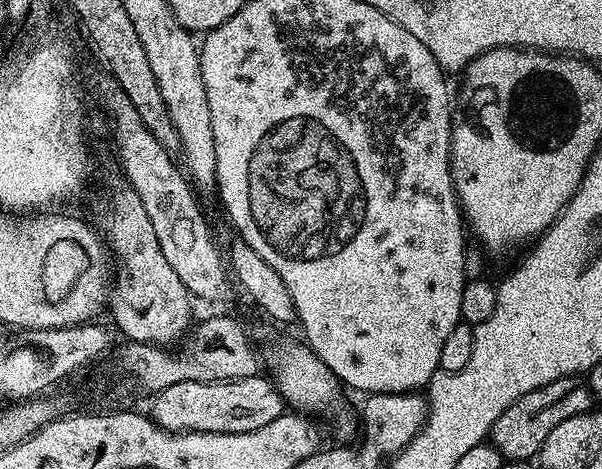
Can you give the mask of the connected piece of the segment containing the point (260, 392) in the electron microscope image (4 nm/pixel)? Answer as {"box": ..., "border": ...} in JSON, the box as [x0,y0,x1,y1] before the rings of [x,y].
{"box":[150,374,285,434],"border":[[[261,374],[239,381],[179,381],[154,395],[152,402],[150,417],[173,433],[242,434],[266,427],[285,412],[276,386]]]}

